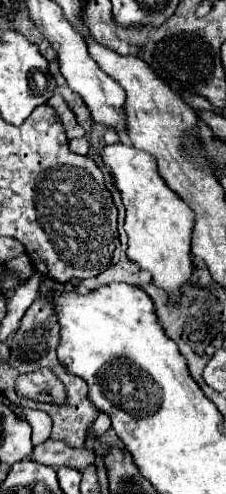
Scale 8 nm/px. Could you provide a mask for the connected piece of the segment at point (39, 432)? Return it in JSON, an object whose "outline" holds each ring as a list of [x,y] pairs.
{"outline":[[[22,408],[21,414],[32,425],[32,443],[34,445],[40,445],[40,443],[44,443],[44,441],[50,439],[52,419],[46,413],[34,411],[34,409]]]}

